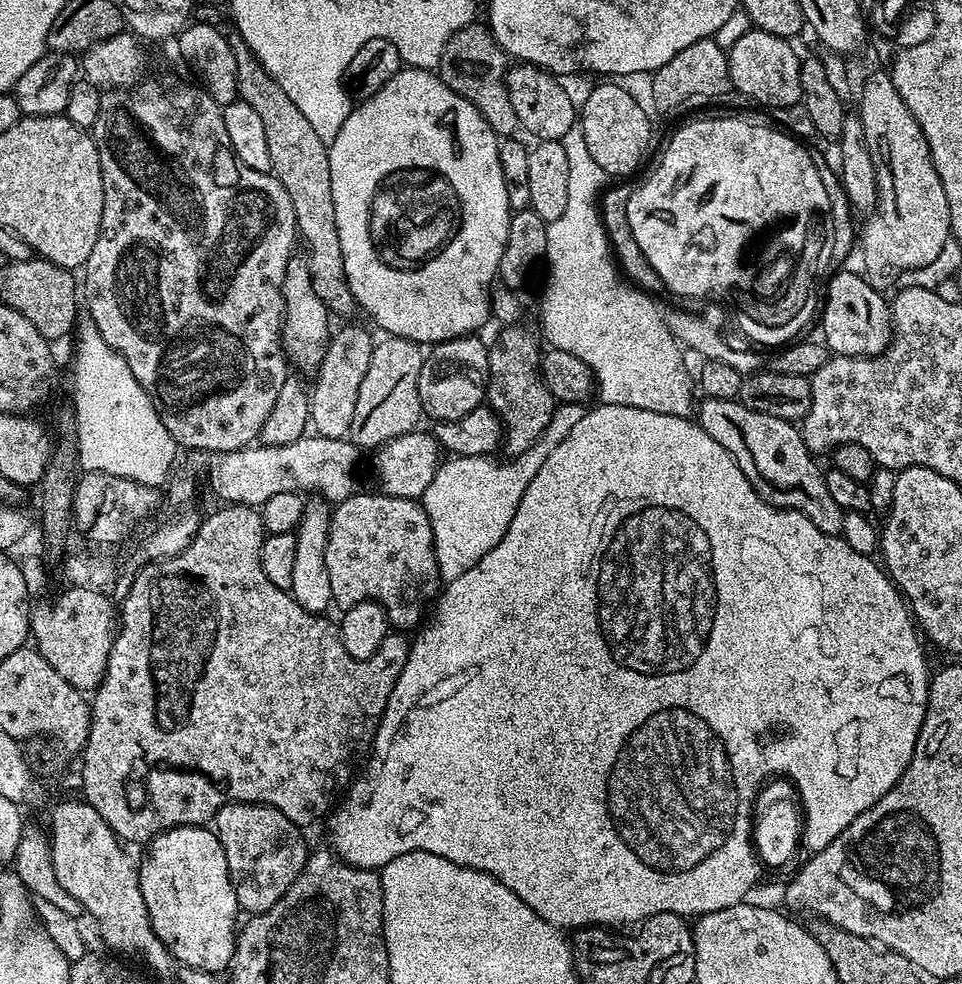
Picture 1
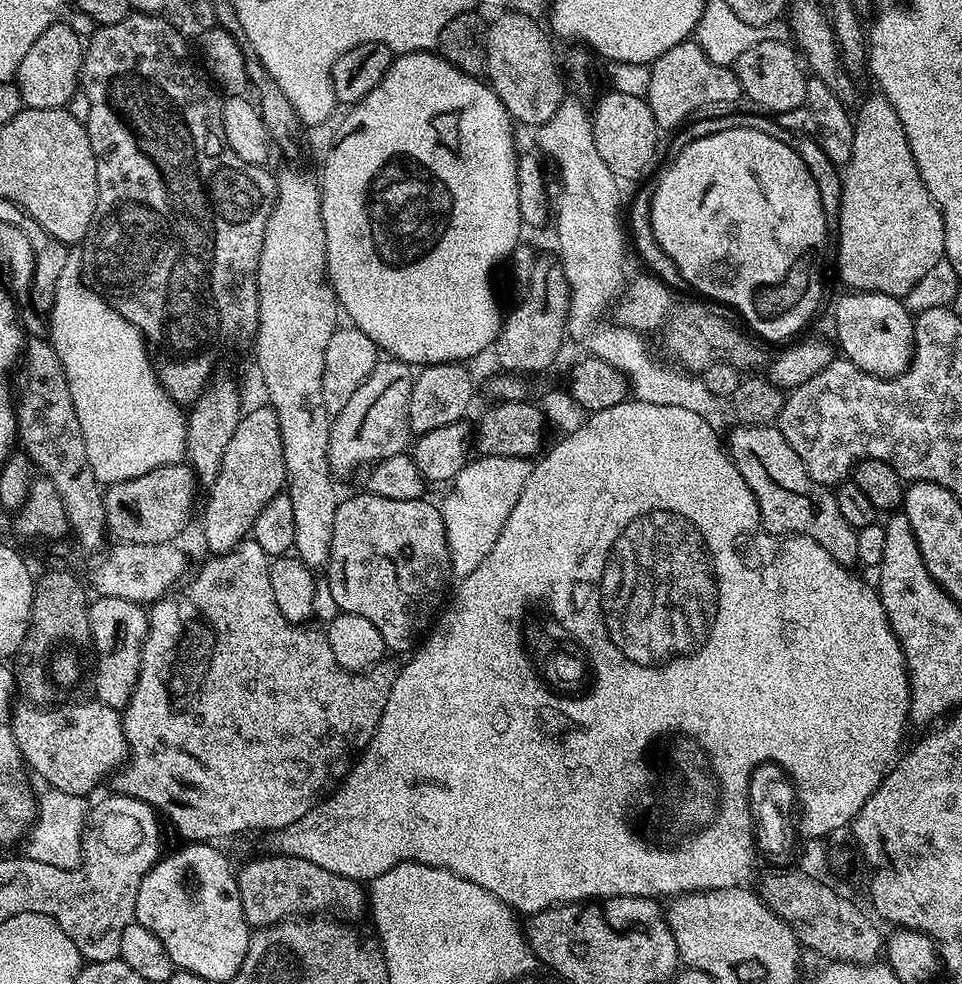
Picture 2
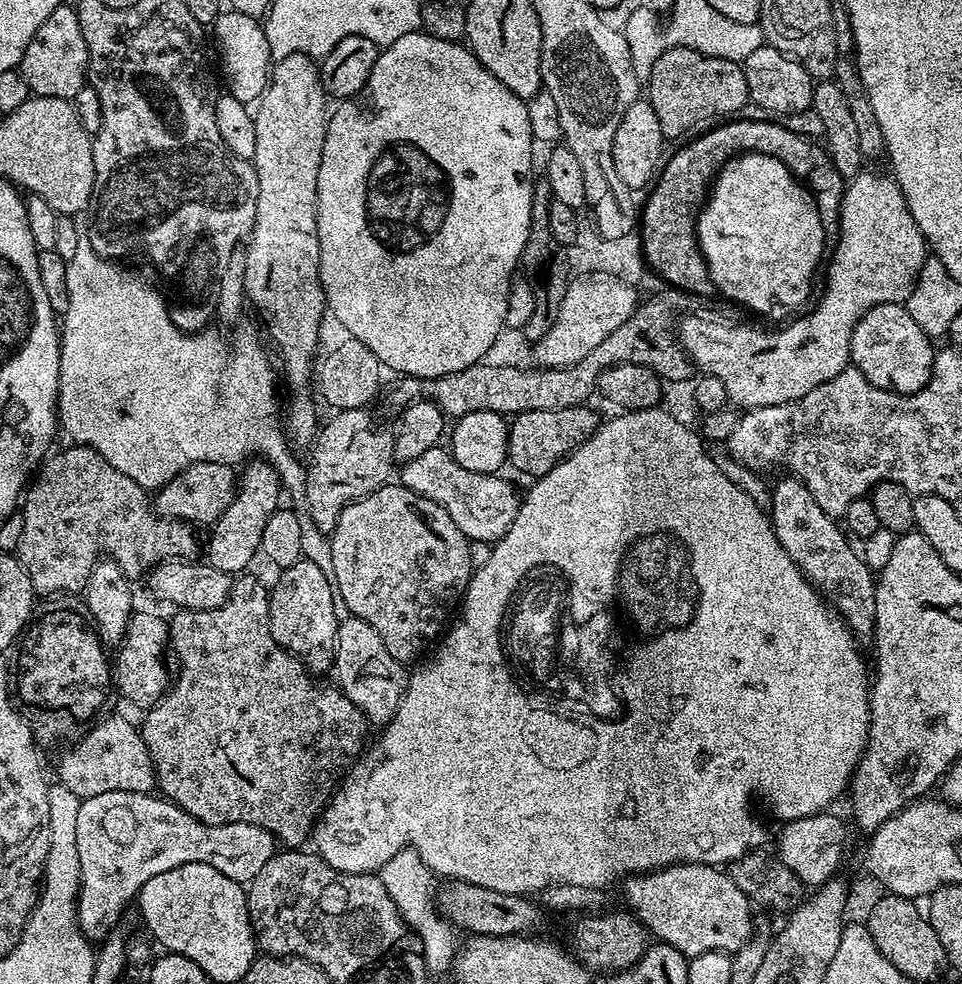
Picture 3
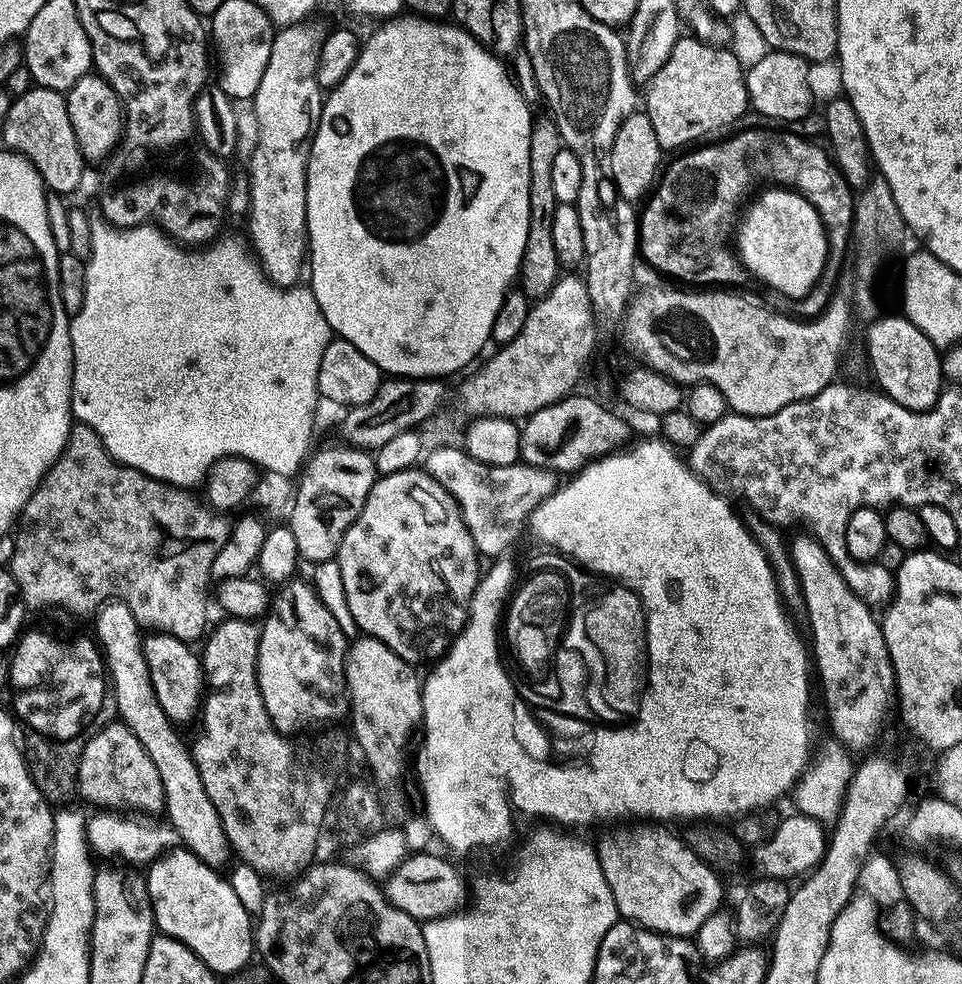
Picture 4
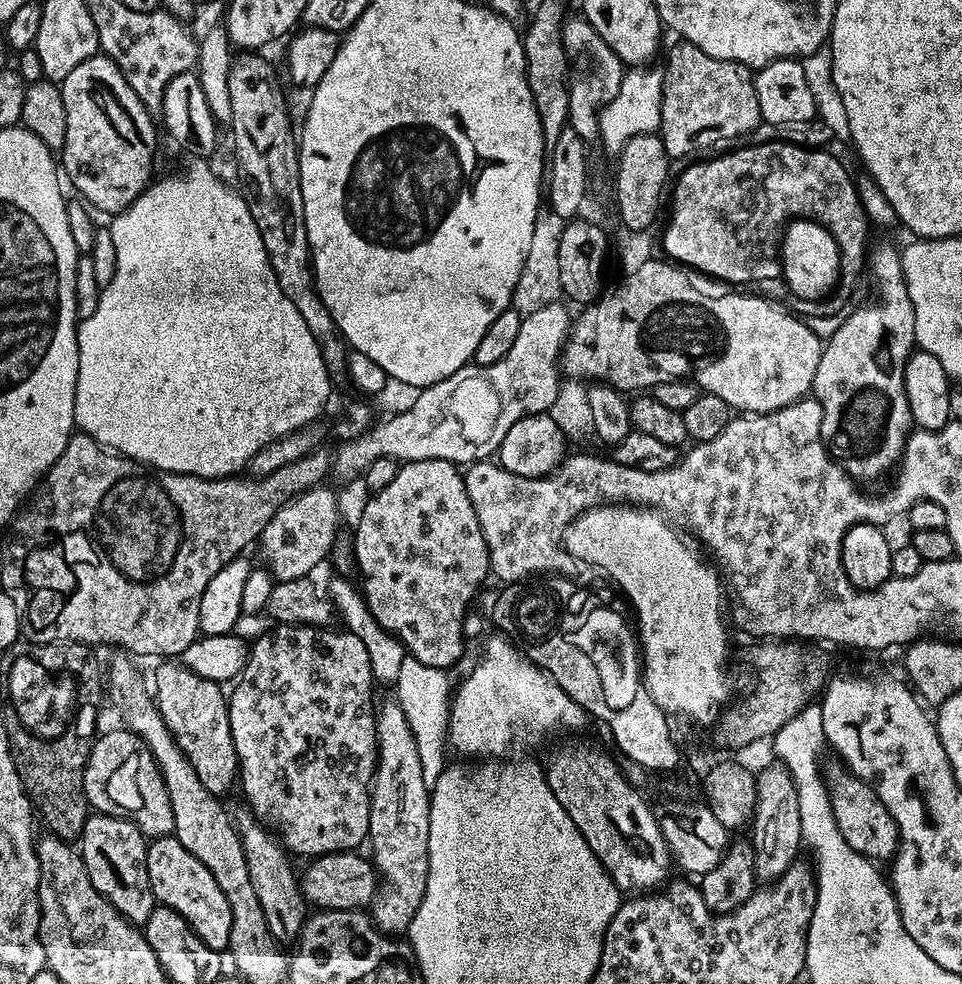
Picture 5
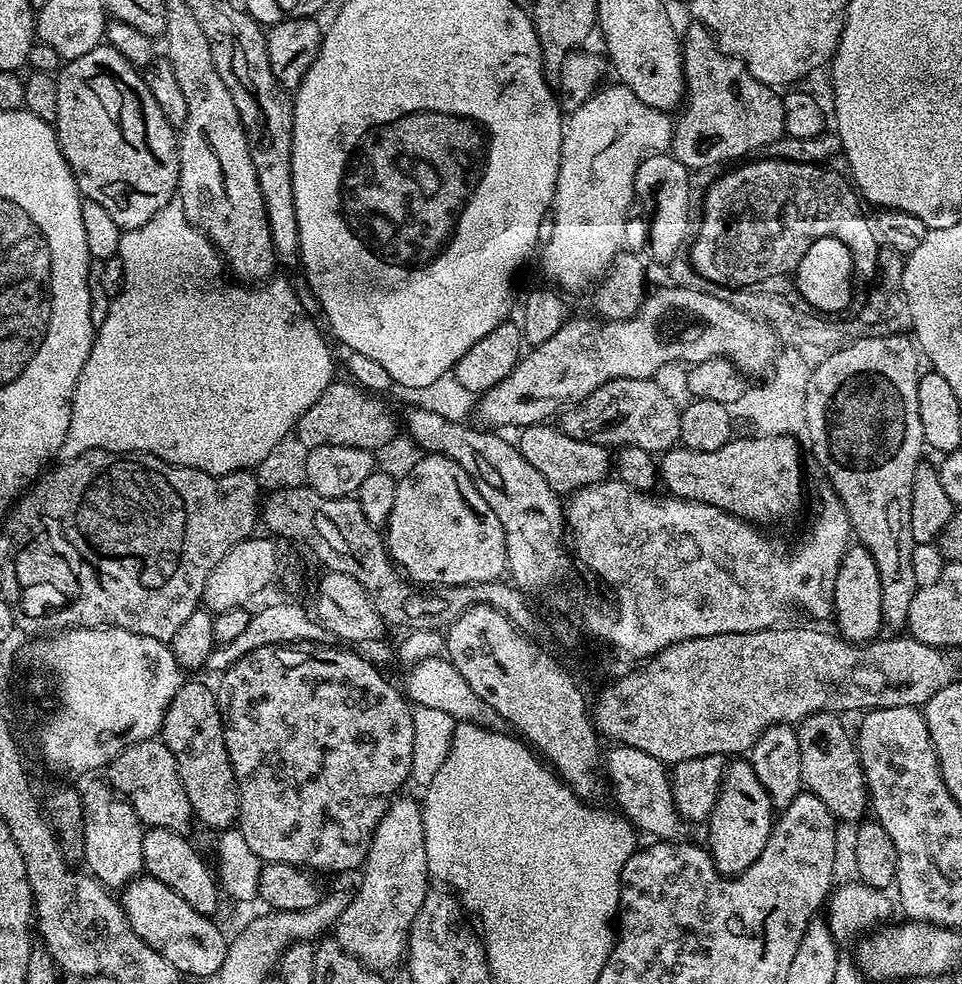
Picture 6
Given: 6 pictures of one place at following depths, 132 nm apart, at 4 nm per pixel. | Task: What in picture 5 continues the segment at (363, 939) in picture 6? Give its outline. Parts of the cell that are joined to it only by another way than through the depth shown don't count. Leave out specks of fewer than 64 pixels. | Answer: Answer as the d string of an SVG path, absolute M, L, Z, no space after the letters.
M395 699L376 708L376 773L370 789L370 860L378 873L378 891L370 903L370 919L381 932L407 933L426 894L430 842L430 790L422 780L421 763L406 714Z

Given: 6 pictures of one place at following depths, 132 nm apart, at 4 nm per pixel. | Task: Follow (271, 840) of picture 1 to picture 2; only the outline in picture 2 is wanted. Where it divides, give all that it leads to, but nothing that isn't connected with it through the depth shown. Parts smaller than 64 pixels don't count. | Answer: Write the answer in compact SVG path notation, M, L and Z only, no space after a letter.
M267 854L248 860L236 872L242 914L253 929L268 928L280 920L303 918L309 914L327 914L341 922L356 922L366 912L366 888L359 880L322 870L302 858Z

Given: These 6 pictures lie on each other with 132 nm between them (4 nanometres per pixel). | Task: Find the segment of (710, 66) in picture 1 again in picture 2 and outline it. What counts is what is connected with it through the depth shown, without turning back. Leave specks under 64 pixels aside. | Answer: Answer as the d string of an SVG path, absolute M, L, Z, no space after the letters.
M695 39L683 40L678 46L670 46L666 54L662 54L650 65L650 86L647 94L648 105L656 119L657 129L676 128L693 121L726 116L729 112L737 111L739 100L742 100L740 83L735 71L726 65L718 65L712 62L702 50L702 46Z

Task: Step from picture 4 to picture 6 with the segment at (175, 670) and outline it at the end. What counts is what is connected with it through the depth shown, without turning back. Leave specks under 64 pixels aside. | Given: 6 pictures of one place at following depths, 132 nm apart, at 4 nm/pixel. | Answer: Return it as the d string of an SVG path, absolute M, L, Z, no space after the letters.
M189 679L180 685L174 694L170 706L164 712L162 739L165 746L174 754L174 762L178 762L178 774L182 778L182 786L186 786L186 798L190 798L192 815L208 828L223 830L233 827L240 819L240 795L236 789L234 770L230 766L230 758L226 754L226 738L220 717L220 707L216 701L215 691L198 681Z

